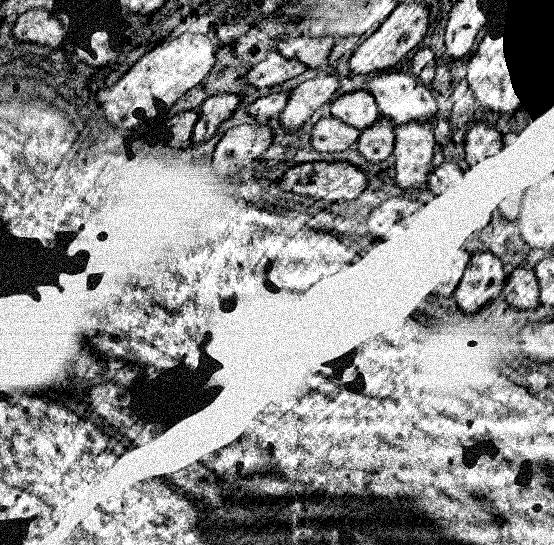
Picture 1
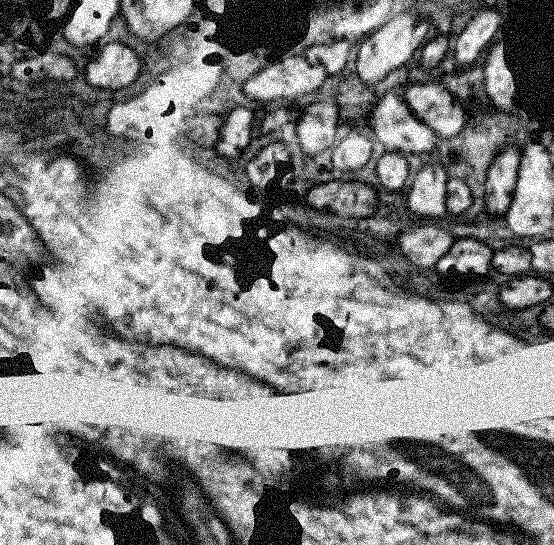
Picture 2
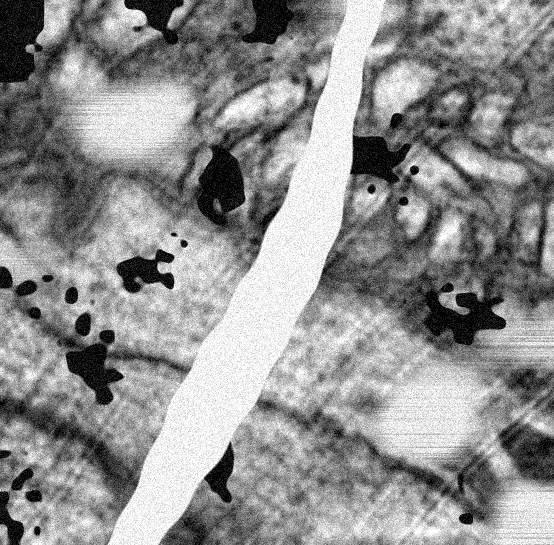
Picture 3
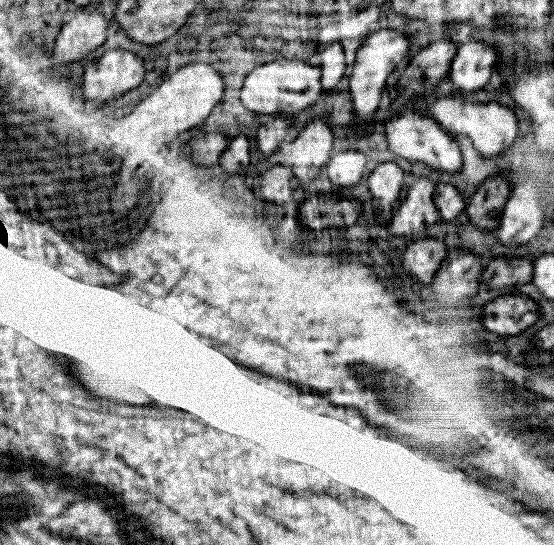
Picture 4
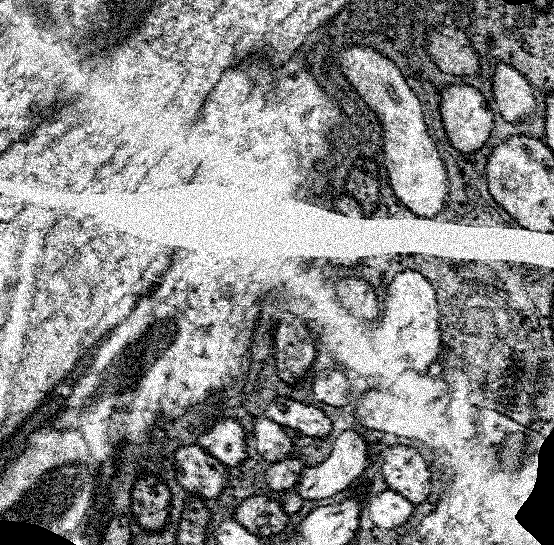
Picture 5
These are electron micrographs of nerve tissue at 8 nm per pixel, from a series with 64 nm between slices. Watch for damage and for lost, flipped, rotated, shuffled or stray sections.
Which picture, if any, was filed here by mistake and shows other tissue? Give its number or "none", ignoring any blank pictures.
none

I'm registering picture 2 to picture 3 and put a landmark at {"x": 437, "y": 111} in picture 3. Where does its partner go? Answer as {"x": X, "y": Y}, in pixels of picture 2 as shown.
{"x": 417, "y": 71}

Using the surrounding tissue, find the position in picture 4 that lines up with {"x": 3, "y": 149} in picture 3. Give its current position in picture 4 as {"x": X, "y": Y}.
{"x": 50, "y": 153}

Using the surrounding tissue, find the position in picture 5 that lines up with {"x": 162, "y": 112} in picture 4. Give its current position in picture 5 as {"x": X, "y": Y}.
{"x": 420, "y": 158}

